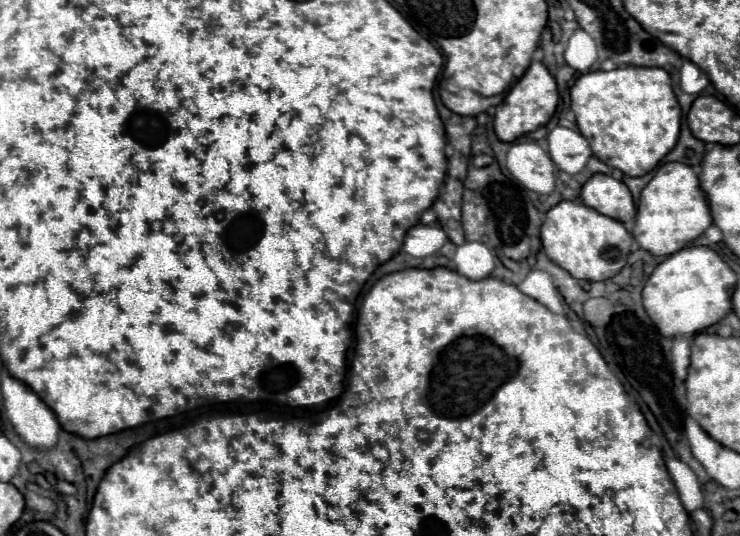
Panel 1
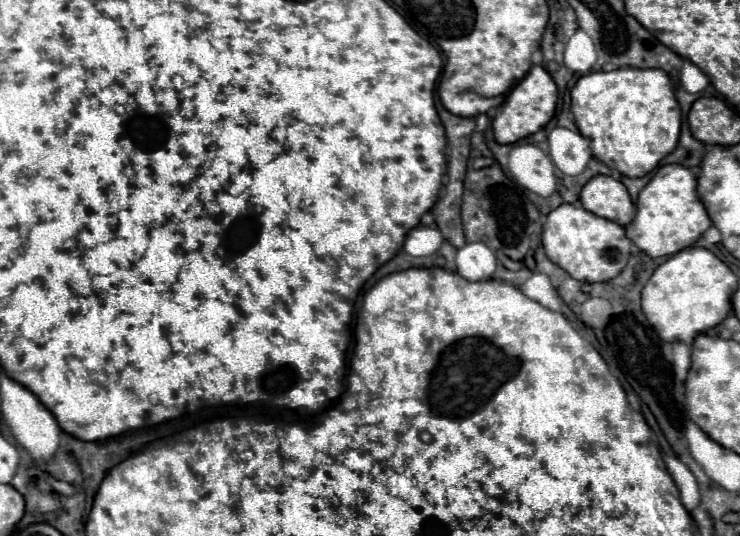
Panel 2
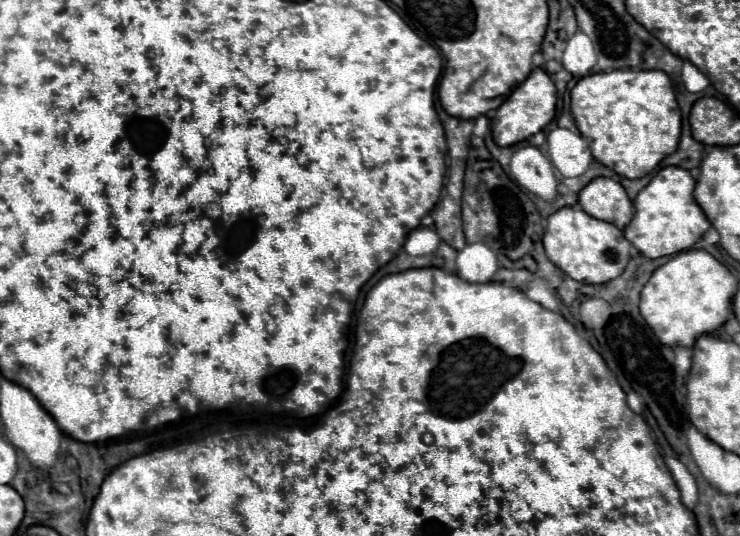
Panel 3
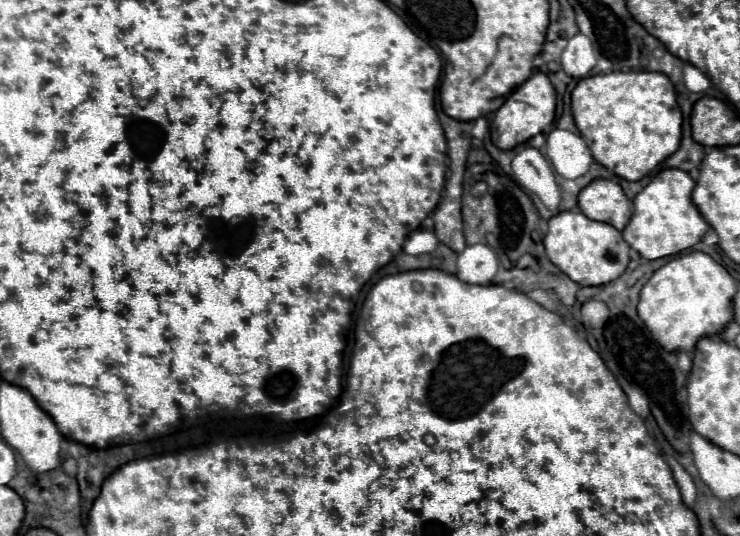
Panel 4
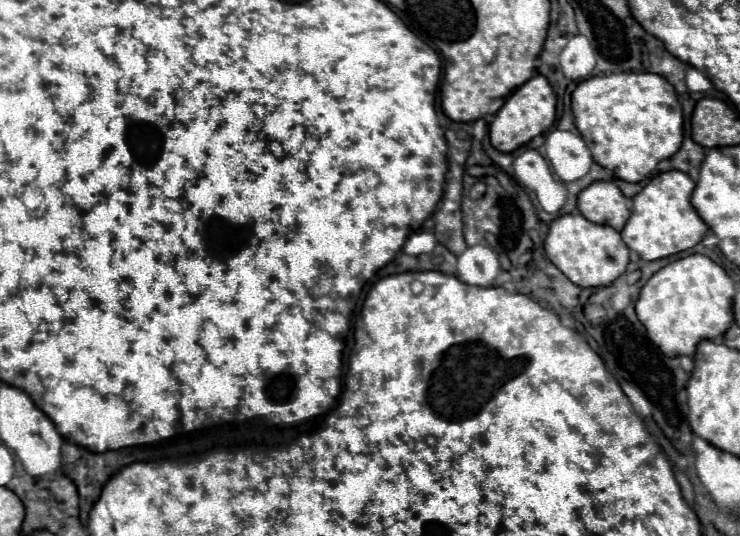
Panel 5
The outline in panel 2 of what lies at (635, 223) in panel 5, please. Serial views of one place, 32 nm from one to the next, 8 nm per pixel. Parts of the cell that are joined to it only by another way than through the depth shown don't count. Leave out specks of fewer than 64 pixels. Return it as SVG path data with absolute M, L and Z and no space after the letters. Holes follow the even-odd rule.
M682 164L660 166L654 178L638 196L636 218L626 228L628 238L652 258L672 256L692 246L712 226L712 220L696 192L696 184L698 182L694 172Z

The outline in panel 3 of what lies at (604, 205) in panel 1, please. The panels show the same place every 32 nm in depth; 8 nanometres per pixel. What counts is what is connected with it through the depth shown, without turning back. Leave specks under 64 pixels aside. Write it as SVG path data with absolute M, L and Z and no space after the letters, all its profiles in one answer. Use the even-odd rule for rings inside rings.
M598 176L588 182L582 188L578 202L590 216L612 222L618 228L624 228L634 216L634 206L624 186L612 178Z

